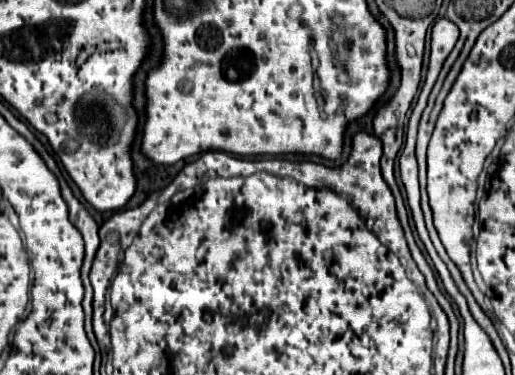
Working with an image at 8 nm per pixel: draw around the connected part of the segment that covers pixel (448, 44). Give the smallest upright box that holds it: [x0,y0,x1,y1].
[411,18,459,120]

